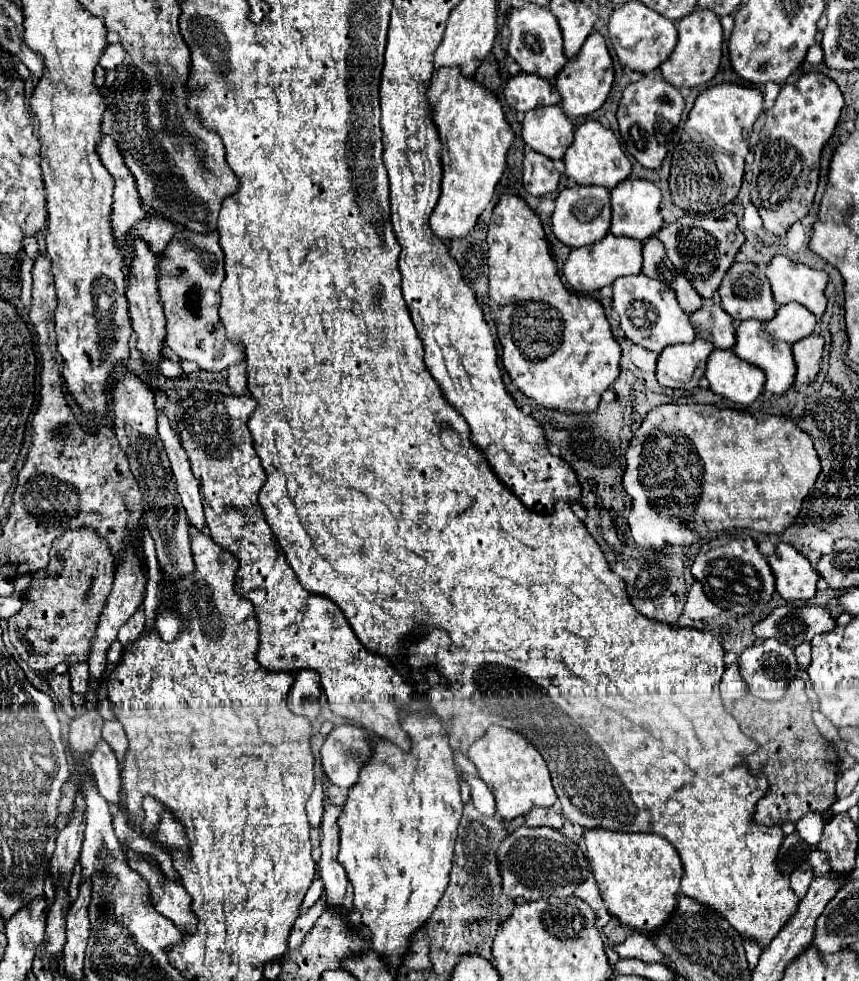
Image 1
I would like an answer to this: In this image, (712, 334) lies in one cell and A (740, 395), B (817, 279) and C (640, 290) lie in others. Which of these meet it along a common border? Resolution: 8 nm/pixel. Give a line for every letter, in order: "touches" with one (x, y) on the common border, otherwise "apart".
A: touches (722, 349)
B: apart
C: touches (691, 325)

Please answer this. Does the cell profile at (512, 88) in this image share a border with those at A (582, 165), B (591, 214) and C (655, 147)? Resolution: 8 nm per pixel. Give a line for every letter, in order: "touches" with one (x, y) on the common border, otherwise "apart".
A: apart
B: apart
C: apart

